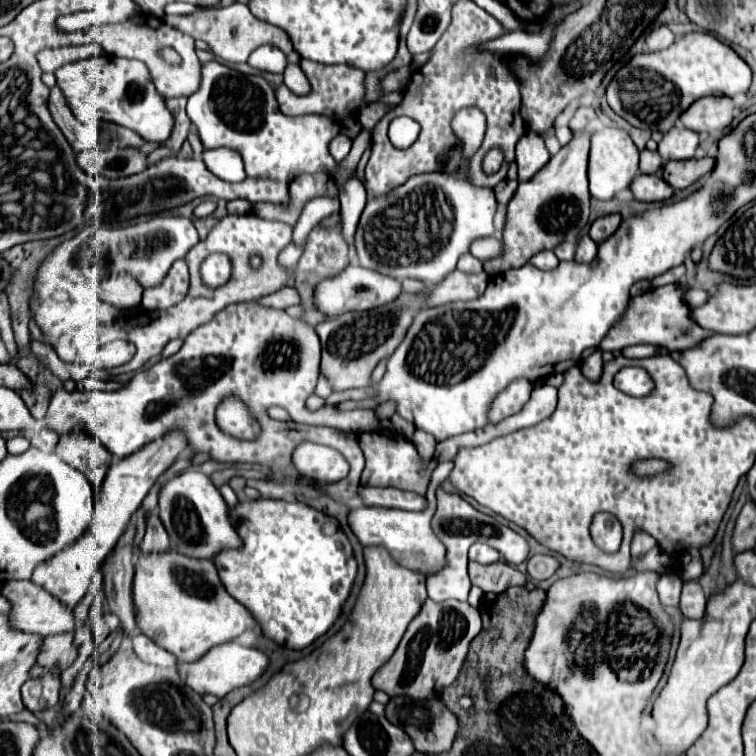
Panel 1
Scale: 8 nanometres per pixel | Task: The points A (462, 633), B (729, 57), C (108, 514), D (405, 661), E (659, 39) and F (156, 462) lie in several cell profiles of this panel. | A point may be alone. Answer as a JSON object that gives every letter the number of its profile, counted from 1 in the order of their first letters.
{"A":1,"B":2,"C":3,"D":1,"E":4,"F":3}

